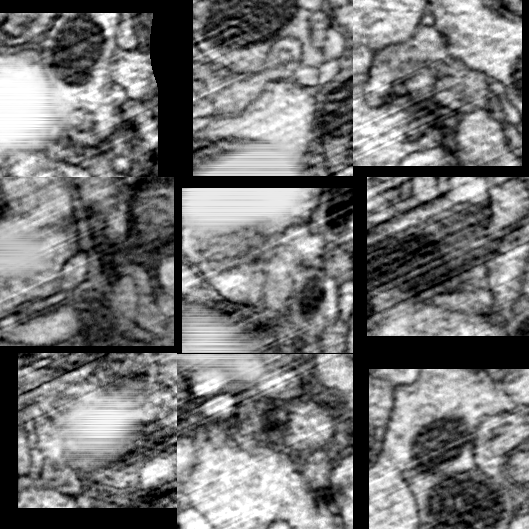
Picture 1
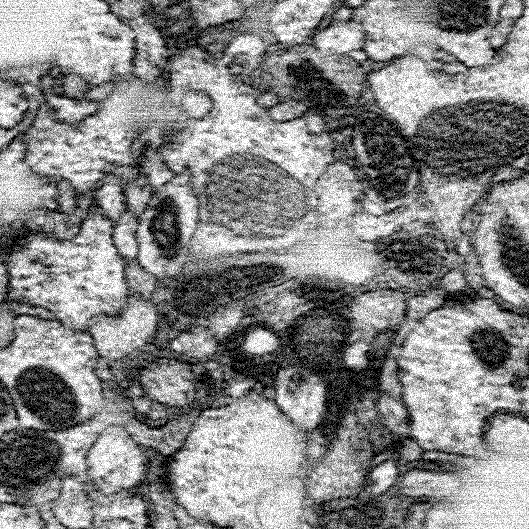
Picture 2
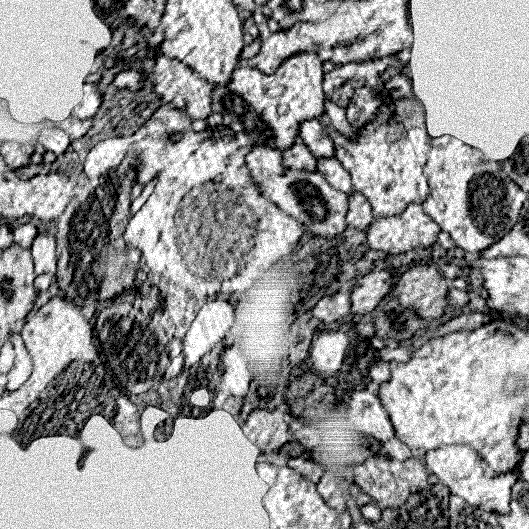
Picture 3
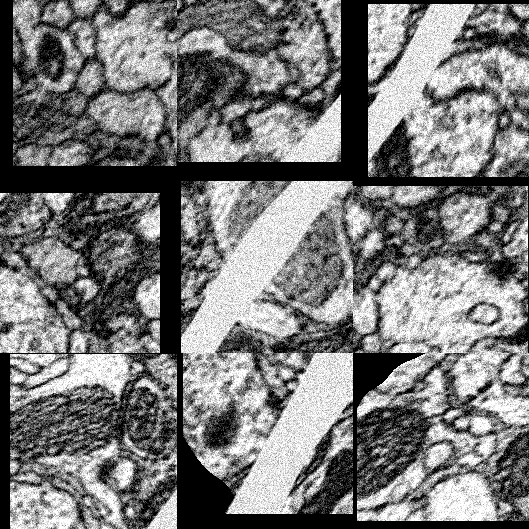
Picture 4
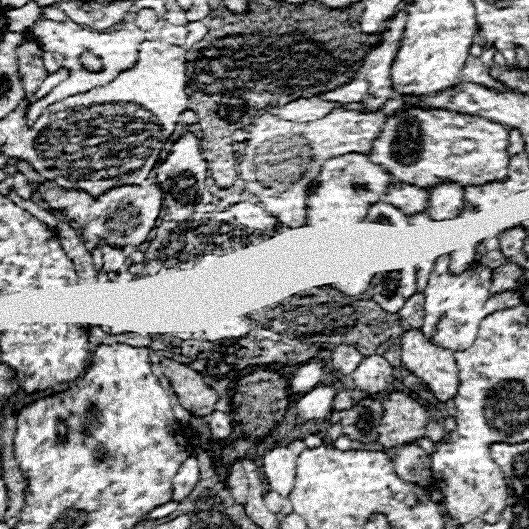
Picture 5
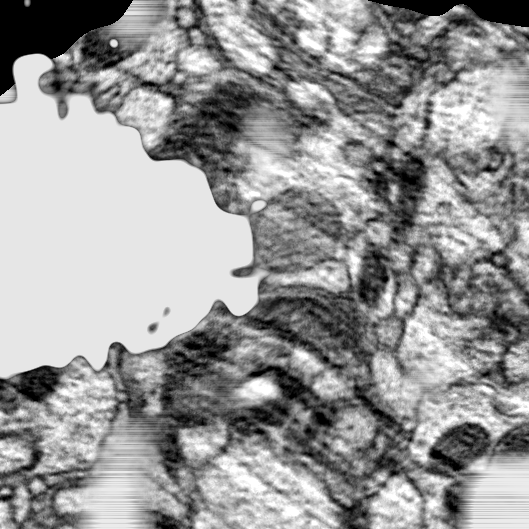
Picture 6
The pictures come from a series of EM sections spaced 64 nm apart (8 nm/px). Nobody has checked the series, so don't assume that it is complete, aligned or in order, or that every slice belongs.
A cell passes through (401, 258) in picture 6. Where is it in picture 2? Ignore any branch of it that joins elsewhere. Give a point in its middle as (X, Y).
(137, 195)

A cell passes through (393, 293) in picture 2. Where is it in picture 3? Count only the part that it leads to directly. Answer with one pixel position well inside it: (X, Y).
(263, 431)

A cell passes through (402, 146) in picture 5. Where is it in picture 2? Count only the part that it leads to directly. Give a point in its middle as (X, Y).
(113, 143)

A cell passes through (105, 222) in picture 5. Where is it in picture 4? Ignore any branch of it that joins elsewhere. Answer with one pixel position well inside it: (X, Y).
(123, 474)

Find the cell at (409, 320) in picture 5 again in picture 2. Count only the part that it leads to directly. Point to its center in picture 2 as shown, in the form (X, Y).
(141, 282)

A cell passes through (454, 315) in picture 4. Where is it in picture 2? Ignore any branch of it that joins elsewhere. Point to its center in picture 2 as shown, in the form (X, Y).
(232, 455)

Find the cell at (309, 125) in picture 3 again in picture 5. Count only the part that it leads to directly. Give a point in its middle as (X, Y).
(446, 202)

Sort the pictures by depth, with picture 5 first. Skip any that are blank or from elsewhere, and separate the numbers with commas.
5, 1, 4, 3, 6, 2

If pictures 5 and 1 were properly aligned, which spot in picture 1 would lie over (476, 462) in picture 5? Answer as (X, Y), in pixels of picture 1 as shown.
(392, 493)

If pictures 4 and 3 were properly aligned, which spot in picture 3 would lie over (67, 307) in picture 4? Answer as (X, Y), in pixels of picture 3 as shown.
(304, 463)

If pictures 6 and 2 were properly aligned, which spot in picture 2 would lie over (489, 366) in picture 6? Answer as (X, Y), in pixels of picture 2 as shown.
(20, 292)

